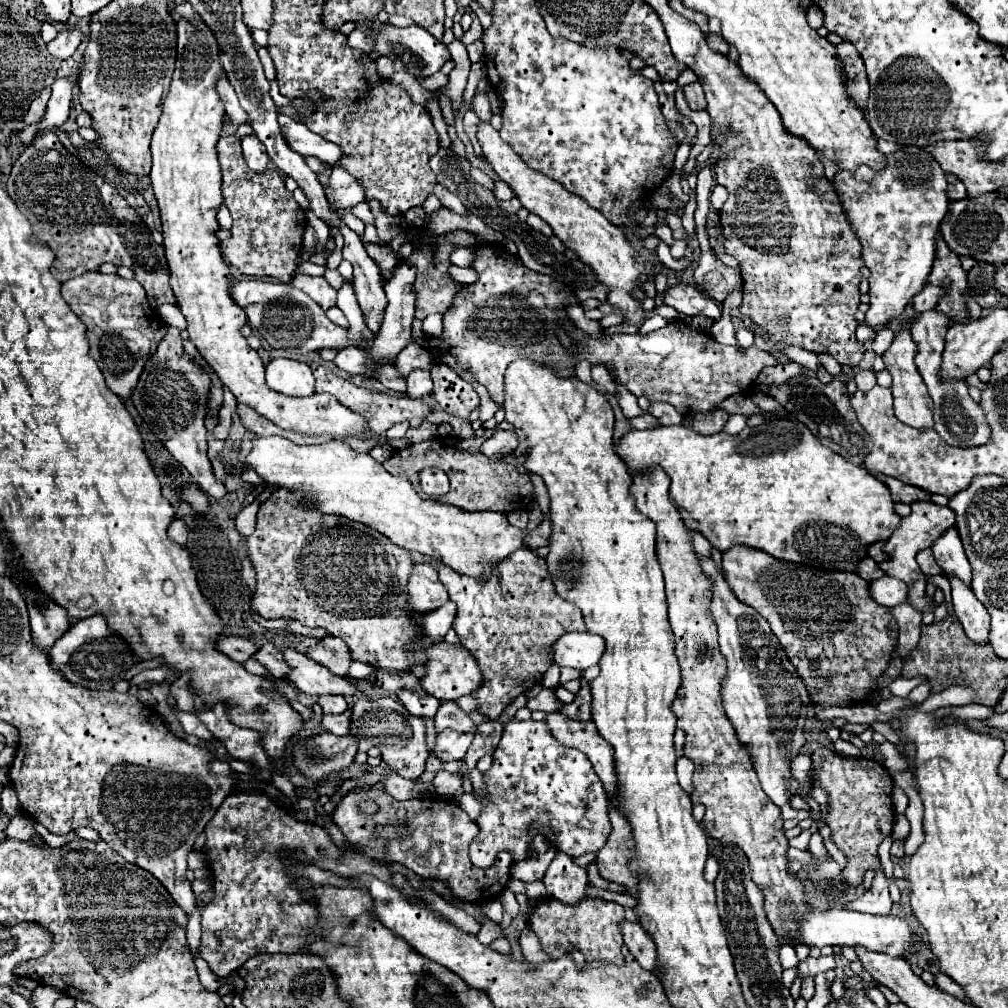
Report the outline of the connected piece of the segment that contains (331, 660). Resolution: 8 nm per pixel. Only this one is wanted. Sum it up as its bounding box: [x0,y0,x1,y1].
[307,636,351,676]

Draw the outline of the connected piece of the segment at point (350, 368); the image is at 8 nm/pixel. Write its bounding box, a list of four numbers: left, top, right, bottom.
[333,346,369,374]

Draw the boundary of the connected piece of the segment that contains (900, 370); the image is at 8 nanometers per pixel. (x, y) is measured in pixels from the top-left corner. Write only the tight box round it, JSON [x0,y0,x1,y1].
[883,320,933,428]

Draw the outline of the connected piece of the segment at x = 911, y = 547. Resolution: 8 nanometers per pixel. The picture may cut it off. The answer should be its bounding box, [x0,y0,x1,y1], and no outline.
[879,502,955,610]

